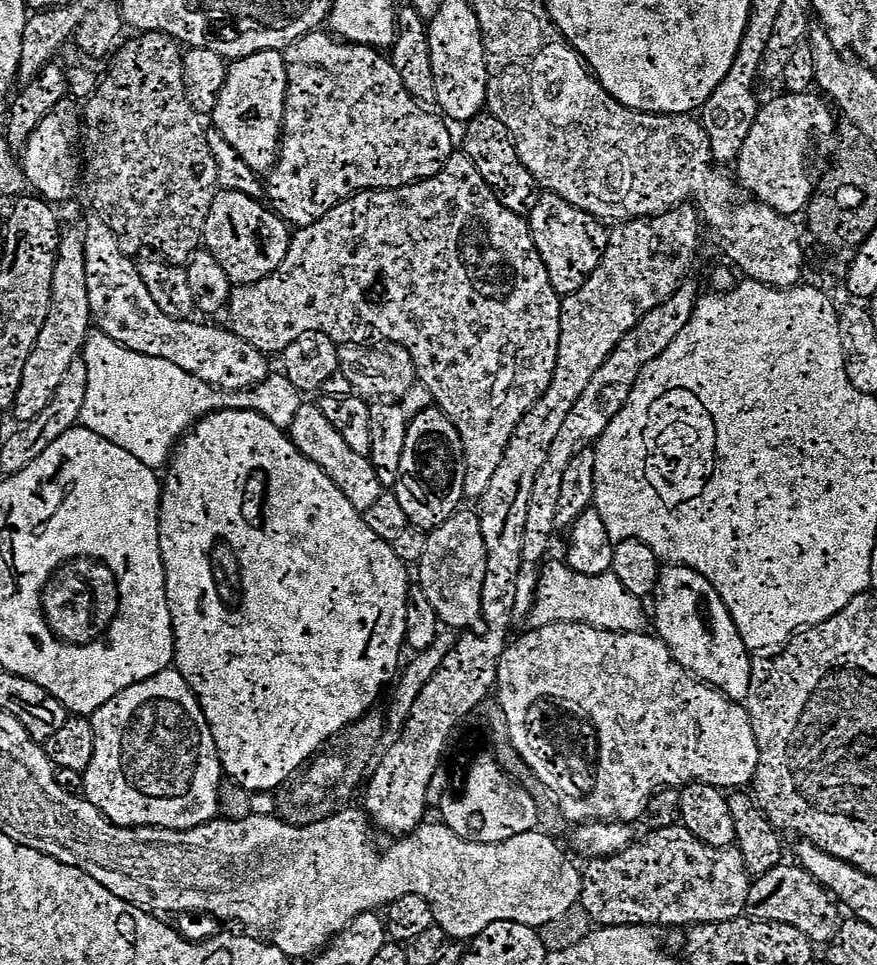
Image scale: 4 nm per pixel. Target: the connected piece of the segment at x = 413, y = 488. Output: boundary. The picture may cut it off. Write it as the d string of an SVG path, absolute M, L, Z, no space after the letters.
M435 406L411 417L406 434L406 450L402 450L400 479L394 494L406 510L406 518L413 529L421 528L424 534L441 528L461 511L464 499L464 447L462 438L442 409Z

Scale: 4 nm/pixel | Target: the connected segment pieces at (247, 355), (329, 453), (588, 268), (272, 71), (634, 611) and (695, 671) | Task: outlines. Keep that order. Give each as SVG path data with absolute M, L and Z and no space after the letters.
M192 318L171 321L173 348L172 352L163 353L166 362L174 362L174 366L220 394L229 392L232 396L240 396L243 392L267 382L268 375L272 372L272 364L265 353L254 350L254 346L249 343L242 342L227 327L215 328L212 322L195 324L194 321Z
M304 404L299 408L300 405L291 417L293 420L292 428L290 427L290 435L297 450L328 475L330 482L334 482L334 486L338 486L338 490L346 494L354 510L361 514L368 512L370 506L374 506L374 502L378 502L378 498L386 492L378 482L378 474L371 459L362 454L354 454L354 450L350 450L350 445L342 438L342 434L338 434L330 418L326 418L323 407L316 405L315 408L312 404Z
M544 194L537 199L536 209L530 217L530 227L534 246L550 274L550 282L557 296L567 298L582 290L588 277L600 268L604 260L604 249L610 243L609 233L604 233L605 225L595 216L588 216L570 206L562 198Z
M259 52L253 56L247 56L241 60L235 61L228 69L228 77L224 83L224 88L221 90L220 101L216 106L214 113L215 131L222 134L222 138L226 138L226 142L230 142L230 146L234 146L234 150L238 150L238 154L242 158L242 162L246 162L246 166L250 166L258 174L267 174L276 167L276 161L280 154L280 141L284 131L284 103L288 97L288 66L284 62L284 57L278 52Z
M561 559L550 560L541 567L543 570L528 616L531 629L537 630L563 622L582 622L591 627L619 634L647 631L650 618L649 615L648 618L646 616L641 597L630 594L612 571L606 570L600 575L582 575Z
M668 566L663 569L660 578L659 596L654 628L656 624L655 631L671 650L672 657L699 683L715 688L733 702L744 702L750 693L753 657L734 626L730 610L726 610L714 586L710 586L710 582L694 570Z

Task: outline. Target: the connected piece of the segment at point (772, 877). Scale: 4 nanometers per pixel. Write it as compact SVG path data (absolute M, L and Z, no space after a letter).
M781 866L751 881L748 902L753 909L756 907L755 919L773 926L793 928L813 946L831 945L839 936L842 923L837 901L828 895L822 885L814 882L811 871L788 867Z

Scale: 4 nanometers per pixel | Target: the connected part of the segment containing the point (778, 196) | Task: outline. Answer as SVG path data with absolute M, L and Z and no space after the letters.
M815 94L816 96L780 96L777 100L772 100L768 105L761 107L756 114L756 120L750 126L750 134L746 134L746 142L742 146L740 155L734 164L734 172L738 177L739 183L742 185L745 192L749 196L757 199L760 203L773 208L778 214L789 218L796 218L796 215L803 213L807 209L808 203L812 201L812 193L814 191L814 176L812 180L812 155L816 152L816 144L824 144L836 132L836 116L833 105L829 103L823 95Z

